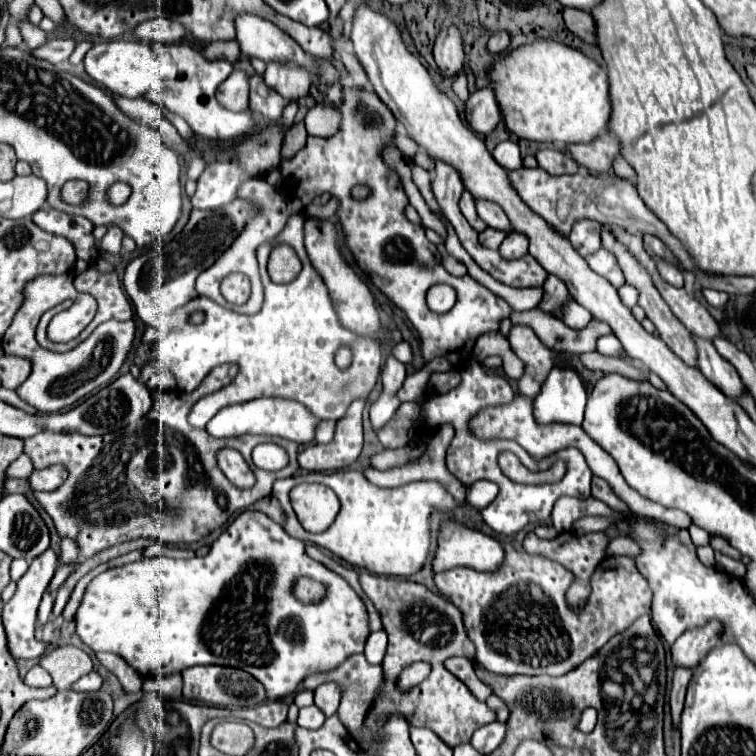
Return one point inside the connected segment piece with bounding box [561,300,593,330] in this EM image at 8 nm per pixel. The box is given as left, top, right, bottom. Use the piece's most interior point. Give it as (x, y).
(576, 316)

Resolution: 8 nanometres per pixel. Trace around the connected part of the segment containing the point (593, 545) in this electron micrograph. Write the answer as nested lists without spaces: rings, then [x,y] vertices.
[[[529,532],[525,538],[527,538],[527,552],[529,554],[549,556],[551,560],[557,560],[559,564],[563,564],[567,570],[573,572],[575,580],[573,580],[569,590],[567,590],[567,604],[569,604],[569,608],[573,608],[573,612],[581,612],[581,608],[585,606],[585,600],[589,598],[589,592],[591,592],[589,590],[591,574],[595,572],[597,564],[605,558],[605,546],[607,546],[609,538],[603,532],[583,534],[583,536],[577,536],[573,532],[561,532],[553,540],[541,540],[541,538],[535,536],[535,532]]]

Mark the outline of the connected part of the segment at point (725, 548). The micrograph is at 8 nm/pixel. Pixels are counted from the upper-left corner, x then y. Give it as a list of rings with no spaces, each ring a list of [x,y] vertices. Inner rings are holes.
[[[711,536],[710,545],[715,551],[720,551],[726,556],[731,556],[735,560],[741,560],[741,552],[737,552],[735,548],[731,548],[731,545],[722,537]]]

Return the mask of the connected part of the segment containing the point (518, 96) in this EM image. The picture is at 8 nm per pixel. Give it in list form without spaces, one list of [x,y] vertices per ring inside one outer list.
[[[553,40],[519,46],[505,58],[495,60],[487,68],[487,78],[493,92],[497,92],[507,128],[519,138],[547,144],[577,144],[591,142],[607,132],[611,114],[607,72],[575,48]]]

